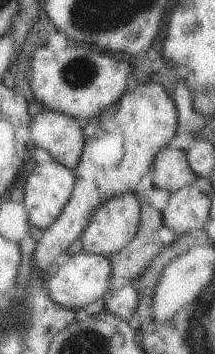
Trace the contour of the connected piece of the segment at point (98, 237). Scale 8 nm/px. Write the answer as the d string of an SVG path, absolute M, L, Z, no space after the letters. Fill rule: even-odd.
M131 192L108 199L95 210L95 213L93 213L89 223L84 227L83 233L79 237L83 251L101 254L106 257L121 251L137 233L140 211L140 203Z

